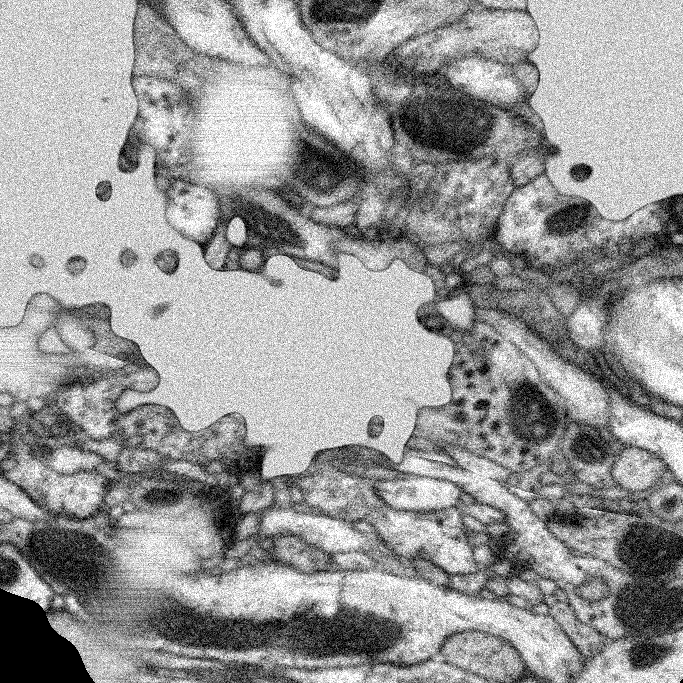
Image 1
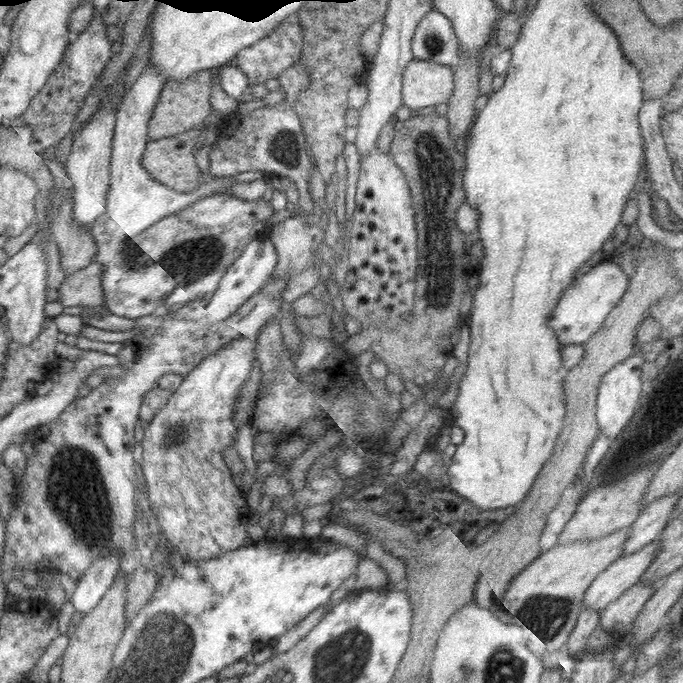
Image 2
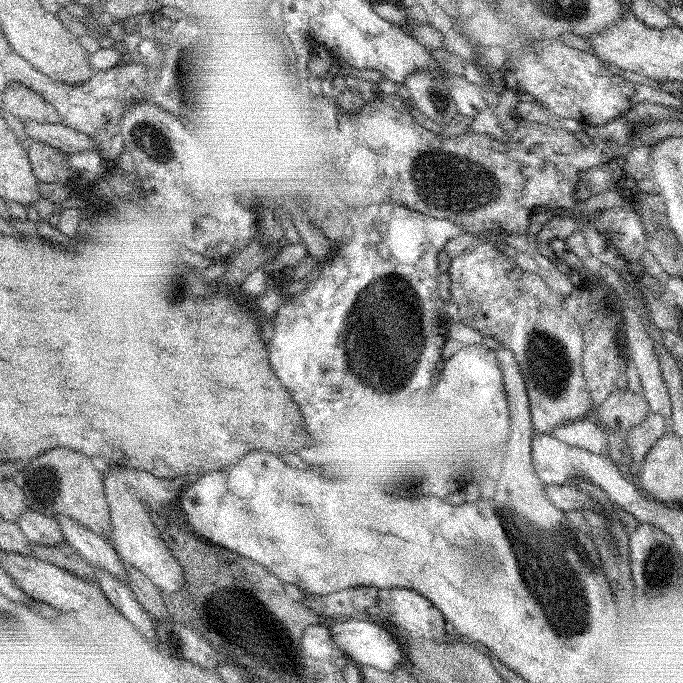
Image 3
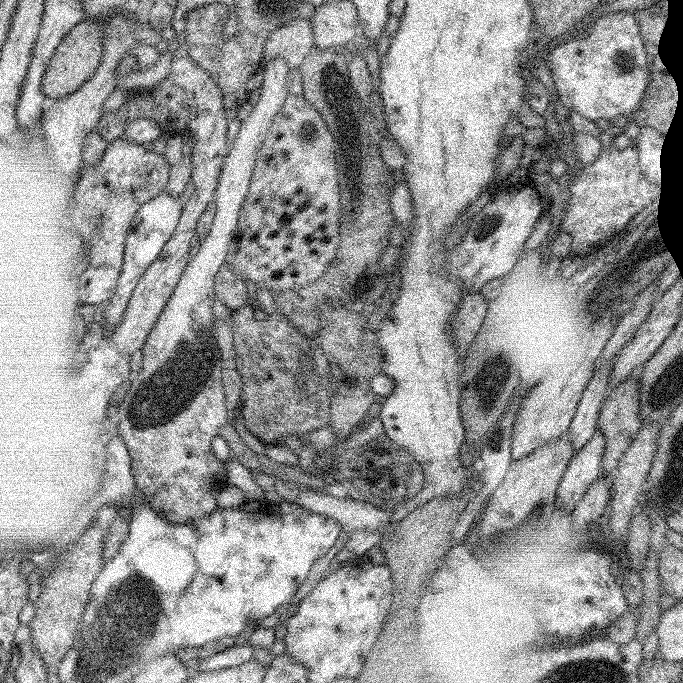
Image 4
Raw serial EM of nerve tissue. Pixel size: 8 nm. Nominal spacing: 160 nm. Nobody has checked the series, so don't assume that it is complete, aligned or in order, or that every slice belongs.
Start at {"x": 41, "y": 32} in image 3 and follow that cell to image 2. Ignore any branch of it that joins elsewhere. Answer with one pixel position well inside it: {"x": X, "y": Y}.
{"x": 89, "y": 660}

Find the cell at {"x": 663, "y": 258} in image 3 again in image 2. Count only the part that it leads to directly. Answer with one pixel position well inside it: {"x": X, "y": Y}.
{"x": 183, "y": 104}

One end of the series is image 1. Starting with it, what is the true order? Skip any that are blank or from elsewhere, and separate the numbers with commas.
1, 4, 2, 3

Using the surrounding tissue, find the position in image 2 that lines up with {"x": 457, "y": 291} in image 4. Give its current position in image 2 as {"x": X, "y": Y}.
{"x": 540, "y": 351}

